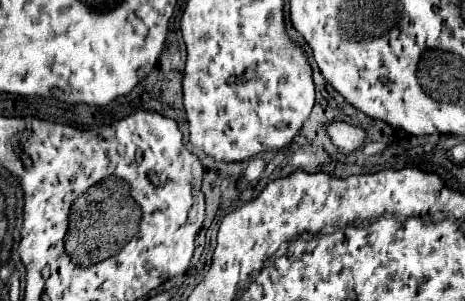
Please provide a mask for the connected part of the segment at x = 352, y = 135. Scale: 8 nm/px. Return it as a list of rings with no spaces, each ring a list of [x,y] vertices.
[[[331,121],[325,125],[325,133],[331,139],[333,147],[337,149],[337,153],[341,155],[351,155],[357,149],[361,149],[363,141],[365,141],[365,131],[353,125],[347,125],[343,121]]]

